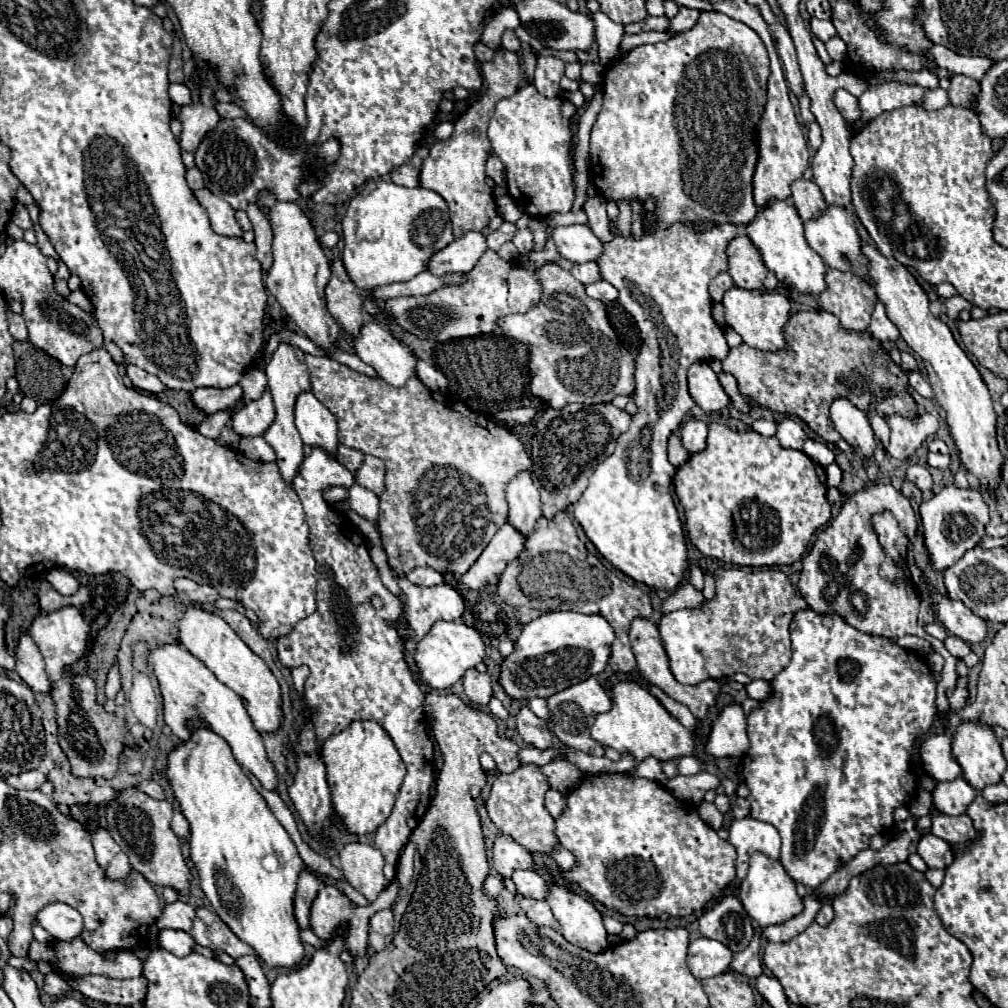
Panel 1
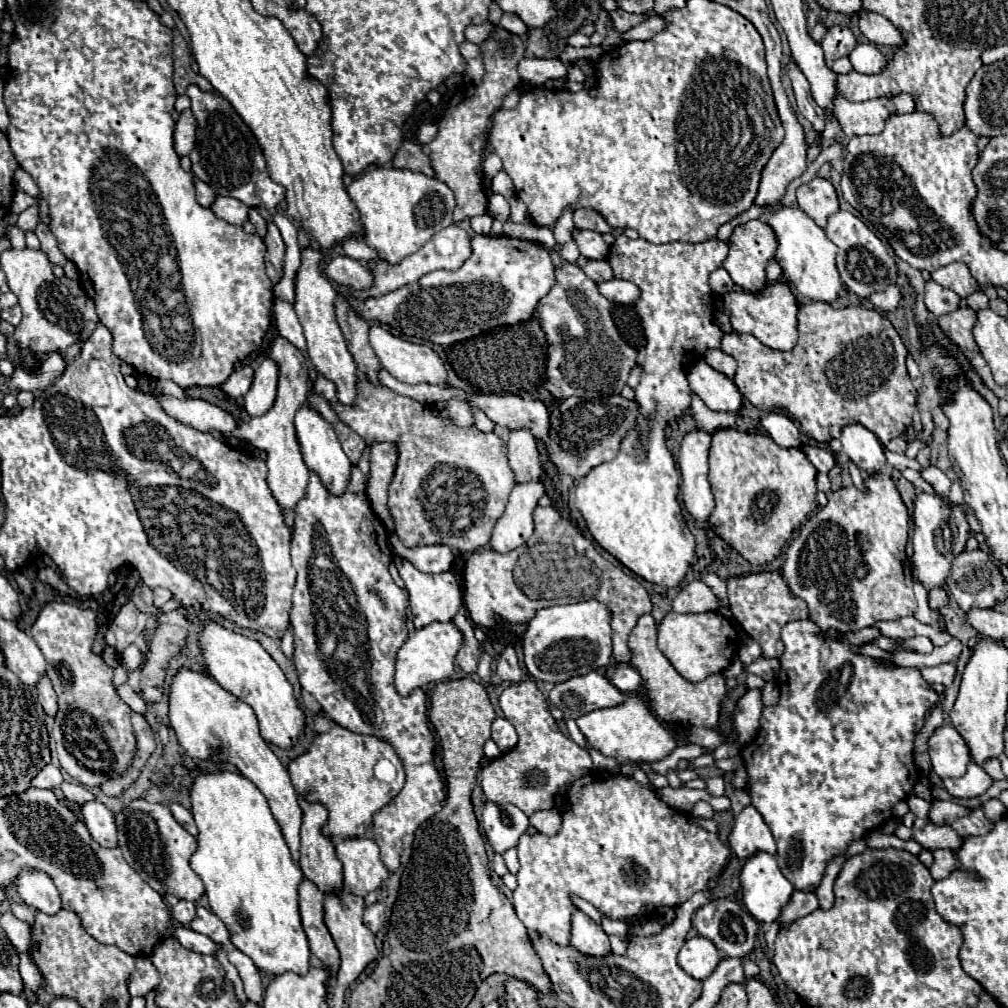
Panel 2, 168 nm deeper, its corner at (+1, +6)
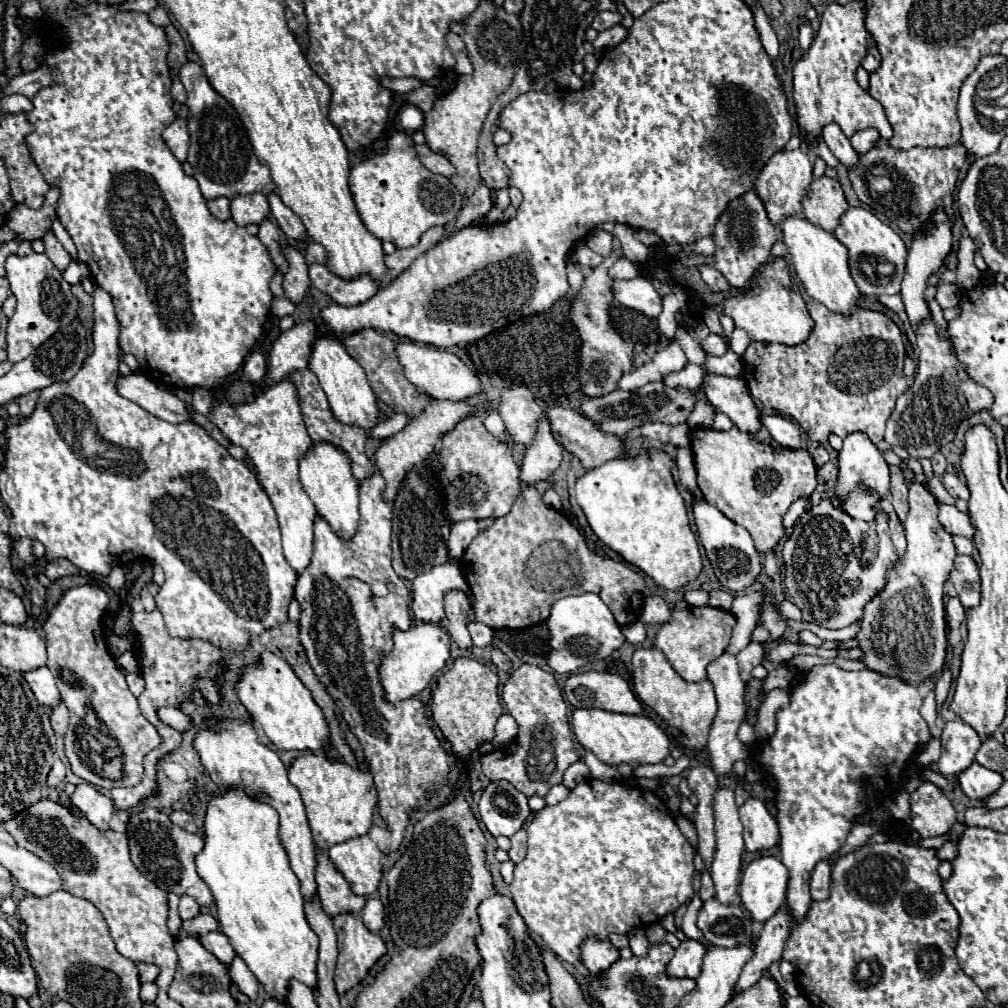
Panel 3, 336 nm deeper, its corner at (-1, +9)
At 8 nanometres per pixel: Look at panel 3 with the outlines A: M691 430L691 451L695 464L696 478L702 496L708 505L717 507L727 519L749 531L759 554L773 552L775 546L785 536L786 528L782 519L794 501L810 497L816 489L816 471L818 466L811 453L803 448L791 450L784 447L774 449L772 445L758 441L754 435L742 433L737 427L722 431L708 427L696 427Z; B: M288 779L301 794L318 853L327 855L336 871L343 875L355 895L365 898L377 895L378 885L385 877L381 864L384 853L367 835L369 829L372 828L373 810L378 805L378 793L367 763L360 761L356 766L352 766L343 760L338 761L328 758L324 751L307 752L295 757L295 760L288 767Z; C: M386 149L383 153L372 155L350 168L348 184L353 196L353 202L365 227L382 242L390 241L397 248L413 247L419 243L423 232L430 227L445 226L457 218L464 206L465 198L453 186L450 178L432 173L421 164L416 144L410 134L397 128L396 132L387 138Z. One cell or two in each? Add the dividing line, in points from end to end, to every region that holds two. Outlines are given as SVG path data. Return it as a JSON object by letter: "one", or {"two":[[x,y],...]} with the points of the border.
{"A":"one","B":{"two":[[366,835],[353,836],[336,842],[326,853]]},"C":"one"}

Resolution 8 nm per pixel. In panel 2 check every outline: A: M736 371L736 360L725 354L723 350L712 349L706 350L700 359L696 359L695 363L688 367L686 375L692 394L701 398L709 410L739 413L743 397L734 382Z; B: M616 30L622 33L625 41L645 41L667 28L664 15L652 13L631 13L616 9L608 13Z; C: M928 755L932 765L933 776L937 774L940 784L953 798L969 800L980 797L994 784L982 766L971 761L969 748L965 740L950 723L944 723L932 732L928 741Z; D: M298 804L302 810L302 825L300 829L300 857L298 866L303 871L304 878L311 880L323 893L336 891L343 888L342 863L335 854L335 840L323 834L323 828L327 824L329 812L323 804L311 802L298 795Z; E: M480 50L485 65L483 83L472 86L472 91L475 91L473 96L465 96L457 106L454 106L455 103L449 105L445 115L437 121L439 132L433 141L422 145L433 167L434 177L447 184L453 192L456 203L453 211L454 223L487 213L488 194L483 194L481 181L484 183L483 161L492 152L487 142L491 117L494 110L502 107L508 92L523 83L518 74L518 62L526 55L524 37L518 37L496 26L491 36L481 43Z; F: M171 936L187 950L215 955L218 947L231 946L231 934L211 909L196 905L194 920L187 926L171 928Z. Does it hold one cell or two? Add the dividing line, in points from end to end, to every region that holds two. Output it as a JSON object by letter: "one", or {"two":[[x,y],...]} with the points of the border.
{"A":{"two":[[702,356],[714,369],[720,371],[733,381]]},"B":{"two":[[652,15],[640,24],[634,25],[622,33]]},"C":{"two":[[971,761],[966,766],[963,775],[945,777],[940,780]]},"D":"one","E":"one","F":{"two":[[188,925],[209,937],[218,946]]}}

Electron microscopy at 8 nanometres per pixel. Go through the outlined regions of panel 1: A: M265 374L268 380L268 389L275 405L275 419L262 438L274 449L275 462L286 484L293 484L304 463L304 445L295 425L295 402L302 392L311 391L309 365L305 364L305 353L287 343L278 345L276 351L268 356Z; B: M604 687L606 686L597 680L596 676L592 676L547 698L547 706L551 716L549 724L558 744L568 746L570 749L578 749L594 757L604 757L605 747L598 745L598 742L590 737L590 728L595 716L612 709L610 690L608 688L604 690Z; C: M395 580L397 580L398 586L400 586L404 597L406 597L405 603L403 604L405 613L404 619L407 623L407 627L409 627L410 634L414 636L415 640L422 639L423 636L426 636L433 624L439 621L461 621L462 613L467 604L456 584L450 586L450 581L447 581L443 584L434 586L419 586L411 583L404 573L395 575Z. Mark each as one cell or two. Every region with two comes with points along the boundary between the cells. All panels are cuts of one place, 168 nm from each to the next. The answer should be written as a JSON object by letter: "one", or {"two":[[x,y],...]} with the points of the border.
{"A":"one","B":"one","C":"one"}

